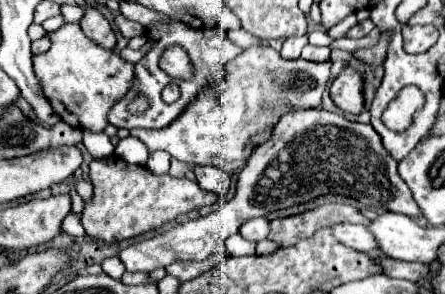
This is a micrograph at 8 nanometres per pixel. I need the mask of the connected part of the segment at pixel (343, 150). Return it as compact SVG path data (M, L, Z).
M320 108L290 110L276 124L272 140L256 148L248 158L240 172L238 192L234 198L224 200L224 204L208 216L182 222L160 236L124 248L120 252L120 260L128 272L152 272L178 260L204 260L218 244L224 244L228 236L238 234L238 228L246 220L306 204L326 194L354 198L368 210L382 208L384 212L388 210L416 218L420 216L420 210L396 168L398 160L394 160L382 146L380 134L372 128L372 124L360 124Z

